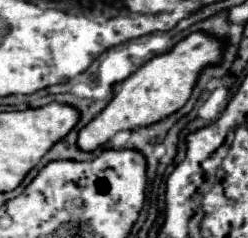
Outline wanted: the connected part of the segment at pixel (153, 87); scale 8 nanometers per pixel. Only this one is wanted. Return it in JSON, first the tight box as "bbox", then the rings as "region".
{"bbox":[77,33,223,153],"region":[[[193,33],[187,39],[179,41],[167,55],[157,55],[147,63],[143,63],[117,87],[107,107],[89,125],[81,129],[77,137],[77,147],[85,153],[91,153],[99,145],[107,143],[119,131],[133,131],[139,127],[147,127],[173,115],[191,97],[193,85],[201,69],[221,61],[221,51],[223,43],[219,43],[217,39],[209,37],[207,33]]]}

